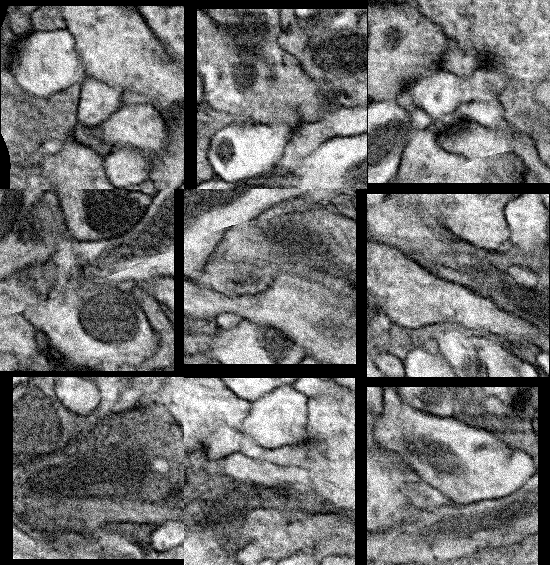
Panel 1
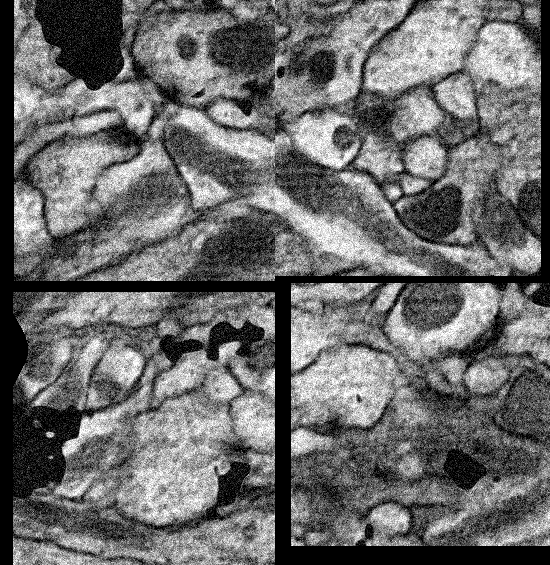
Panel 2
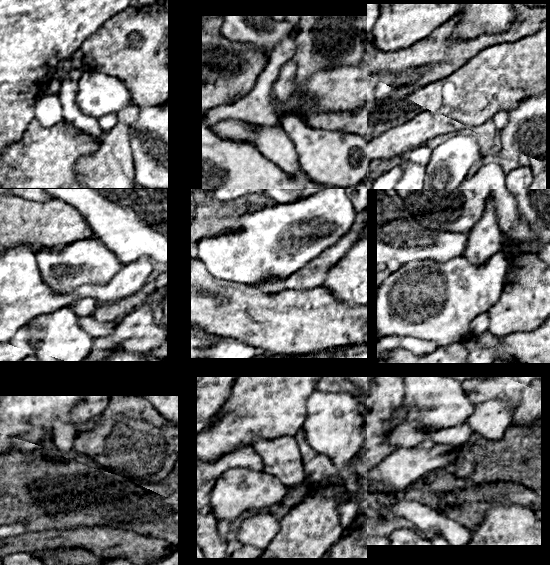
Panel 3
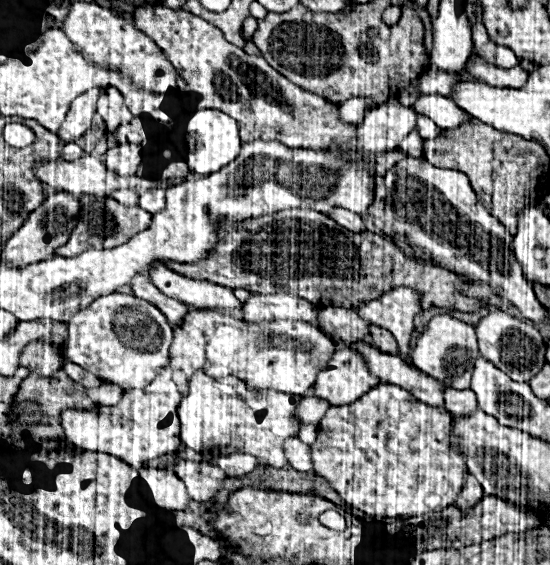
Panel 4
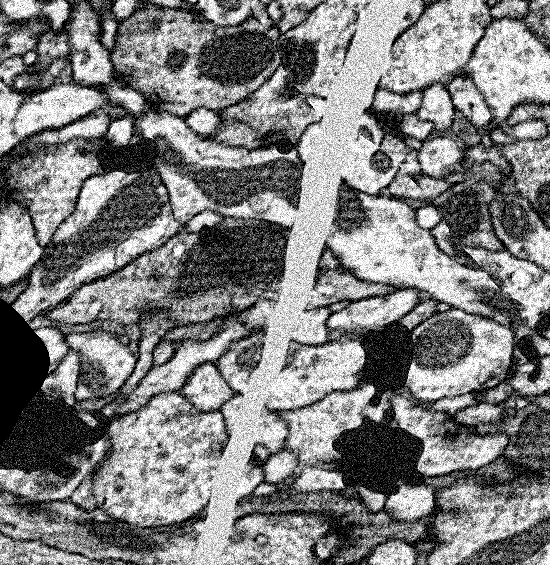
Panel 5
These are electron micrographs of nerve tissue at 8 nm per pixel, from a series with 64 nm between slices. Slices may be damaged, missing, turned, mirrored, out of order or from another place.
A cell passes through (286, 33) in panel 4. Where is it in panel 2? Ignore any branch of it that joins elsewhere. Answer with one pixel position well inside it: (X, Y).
(195, 55)

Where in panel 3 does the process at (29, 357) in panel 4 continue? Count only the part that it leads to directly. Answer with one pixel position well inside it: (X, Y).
(533, 291)

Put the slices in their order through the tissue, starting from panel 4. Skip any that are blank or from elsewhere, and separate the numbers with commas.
4, 5, 2, 1, 3

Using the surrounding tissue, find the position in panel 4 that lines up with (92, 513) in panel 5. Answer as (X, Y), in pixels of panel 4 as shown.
(458, 504)

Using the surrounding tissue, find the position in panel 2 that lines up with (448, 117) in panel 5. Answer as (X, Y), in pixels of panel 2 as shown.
(433, 117)

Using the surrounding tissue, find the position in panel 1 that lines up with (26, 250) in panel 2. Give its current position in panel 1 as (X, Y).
(523, 262)

